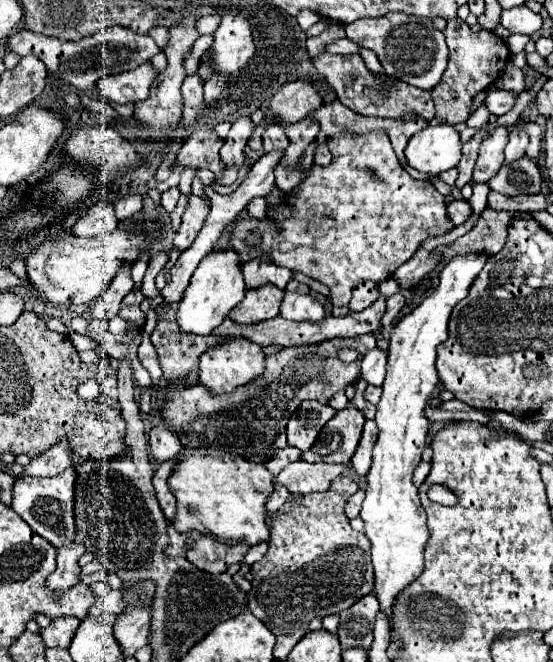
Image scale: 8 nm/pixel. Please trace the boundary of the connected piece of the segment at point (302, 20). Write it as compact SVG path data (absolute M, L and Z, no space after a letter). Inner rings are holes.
M300 11L296 19L298 19L300 29L302 29L302 31L308 31L308 29L310 29L310 27L320 19L320 17L318 17L316 13L312 13L312 11Z

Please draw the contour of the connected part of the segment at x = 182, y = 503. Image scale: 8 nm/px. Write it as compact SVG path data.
M218 449L182 451L172 461L174 469L168 485L178 499L178 511L172 521L180 533L198 529L228 543L240 541L248 545L268 539L264 503L274 491L274 475L262 463L252 463L236 453L222 453Z

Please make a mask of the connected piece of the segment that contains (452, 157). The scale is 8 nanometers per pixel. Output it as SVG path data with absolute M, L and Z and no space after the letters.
M428 125L416 133L406 145L406 161L410 167L438 175L458 165L462 153L460 133L450 125Z

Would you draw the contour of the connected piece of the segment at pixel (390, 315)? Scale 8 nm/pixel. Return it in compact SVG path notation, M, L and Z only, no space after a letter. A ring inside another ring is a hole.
M396 293L396 295L388 297L388 307L386 307L386 313L384 313L384 317L382 317L382 327L380 327L380 331L390 329L392 321L396 319L396 315L402 311L404 305L406 305L406 297L404 297L402 293Z

